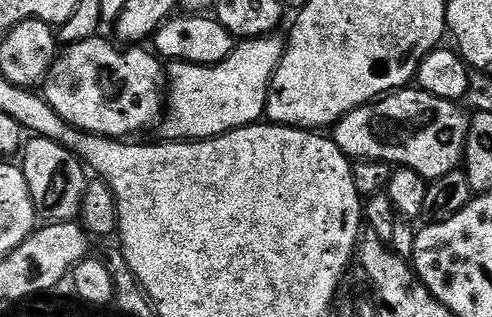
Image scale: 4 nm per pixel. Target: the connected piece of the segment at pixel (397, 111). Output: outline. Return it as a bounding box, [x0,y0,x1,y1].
[330,87,470,182]

